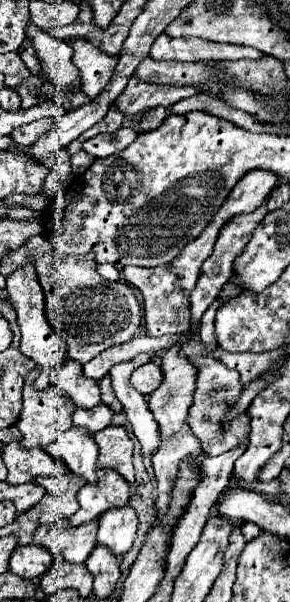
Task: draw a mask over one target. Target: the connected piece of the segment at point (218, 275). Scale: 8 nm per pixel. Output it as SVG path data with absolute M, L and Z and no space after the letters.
M259 207L255 213L249 213L247 217L233 217L231 221L227 221L227 225L221 229L219 233L219 239L215 243L215 249L213 249L213 255L201 265L201 273L199 273L199 279L197 279L197 285L189 297L189 307L191 307L191 331L199 331L199 321L203 317L203 313L207 311L207 307L219 297L223 285L227 283L227 279L231 277L233 273L233 259L243 251L243 247L247 245L253 229L263 221L263 217L267 215L267 207Z

